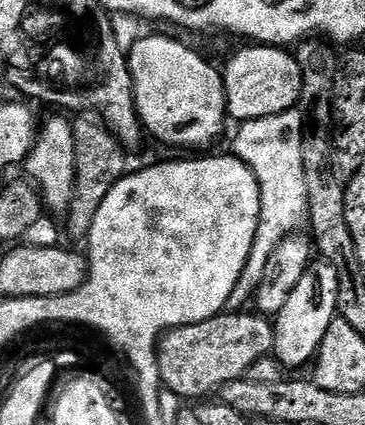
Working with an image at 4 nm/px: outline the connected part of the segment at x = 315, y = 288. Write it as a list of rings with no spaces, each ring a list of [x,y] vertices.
[[[322,260],[312,261],[307,267],[305,276],[301,276],[297,288],[293,288],[293,293],[289,296],[285,308],[281,308],[281,312],[274,315],[274,358],[284,368],[303,366],[306,362],[308,365],[321,348],[321,340],[325,340],[325,332],[329,324],[333,324],[338,313],[337,268],[333,268],[333,264]]]

